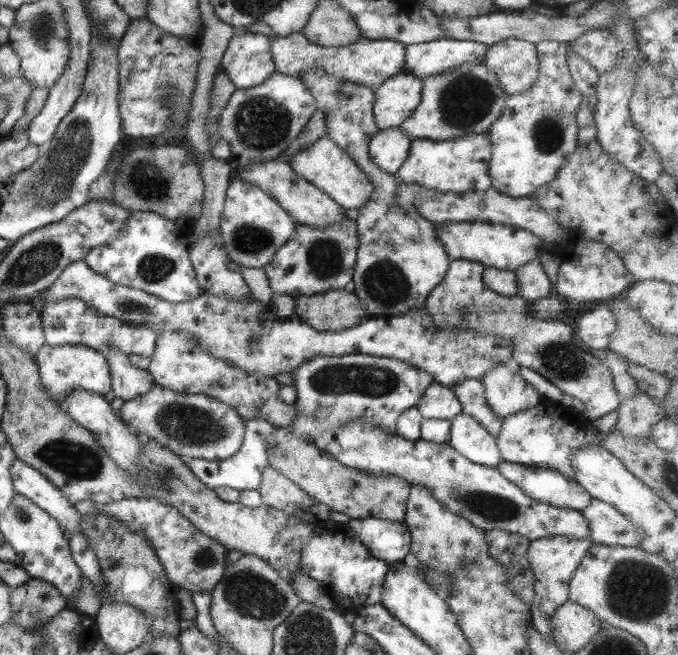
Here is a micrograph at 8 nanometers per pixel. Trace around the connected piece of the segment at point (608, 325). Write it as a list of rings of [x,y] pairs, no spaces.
[[[599,302],[598,308],[584,313],[576,319],[574,332],[586,346],[596,349],[607,348],[612,335],[618,329],[617,316],[606,302]]]

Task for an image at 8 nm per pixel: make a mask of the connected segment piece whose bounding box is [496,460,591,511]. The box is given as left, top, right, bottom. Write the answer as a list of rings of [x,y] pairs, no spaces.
[[[499,462],[497,469],[506,480],[515,484],[531,499],[551,504],[556,508],[584,510],[590,504],[588,491],[578,481],[568,480],[556,470],[548,467],[531,467],[521,464]]]

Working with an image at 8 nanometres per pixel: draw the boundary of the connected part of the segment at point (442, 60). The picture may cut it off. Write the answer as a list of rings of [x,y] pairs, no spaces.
[[[442,37],[440,40],[431,40],[424,44],[412,44],[406,46],[406,59],[404,71],[418,80],[424,80],[428,76],[440,75],[450,72],[453,68],[464,67],[469,63],[475,63],[480,58],[486,57],[488,45],[480,44],[470,39],[454,40]]]

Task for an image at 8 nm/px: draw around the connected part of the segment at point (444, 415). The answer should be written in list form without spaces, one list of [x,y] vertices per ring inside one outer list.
[[[434,382],[424,389],[415,407],[428,420],[448,420],[463,413],[453,389]]]

